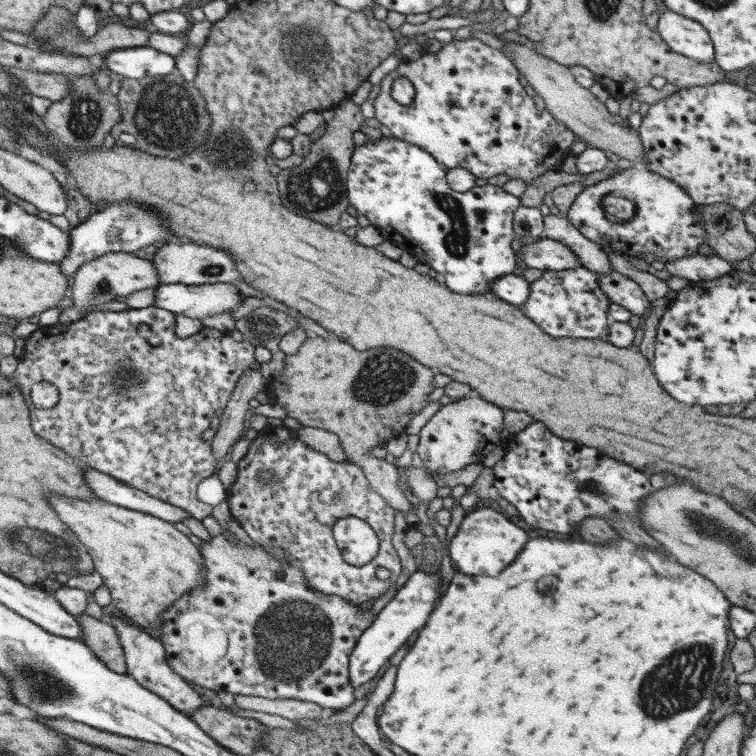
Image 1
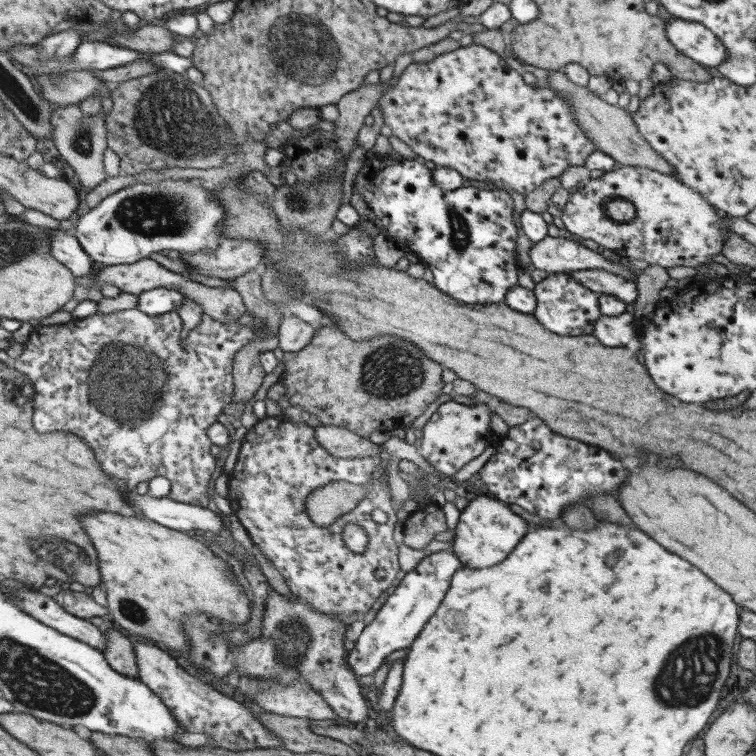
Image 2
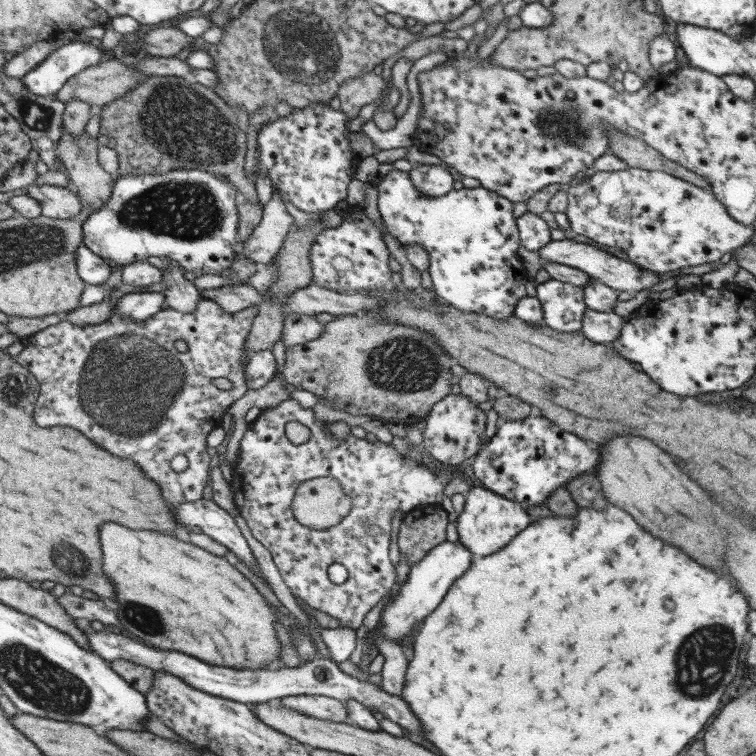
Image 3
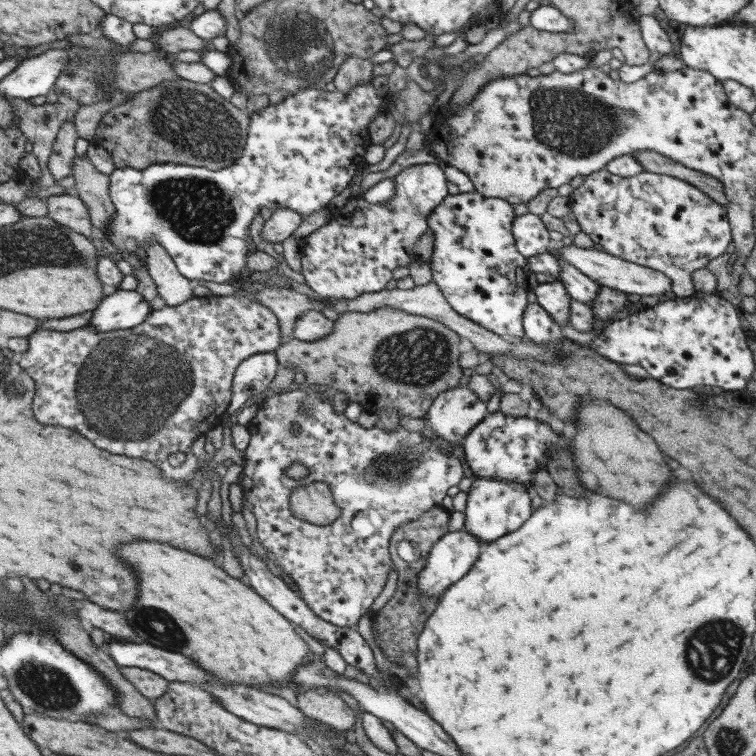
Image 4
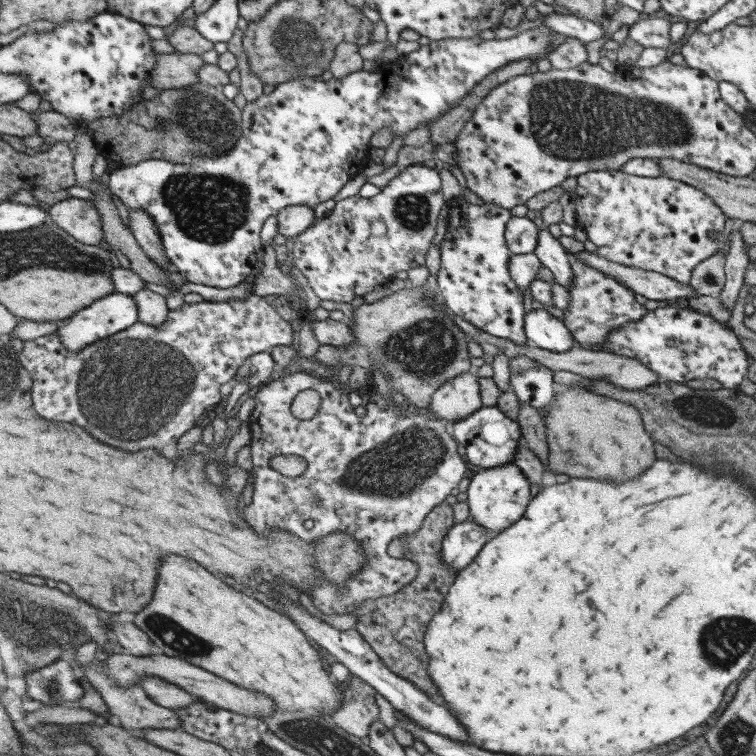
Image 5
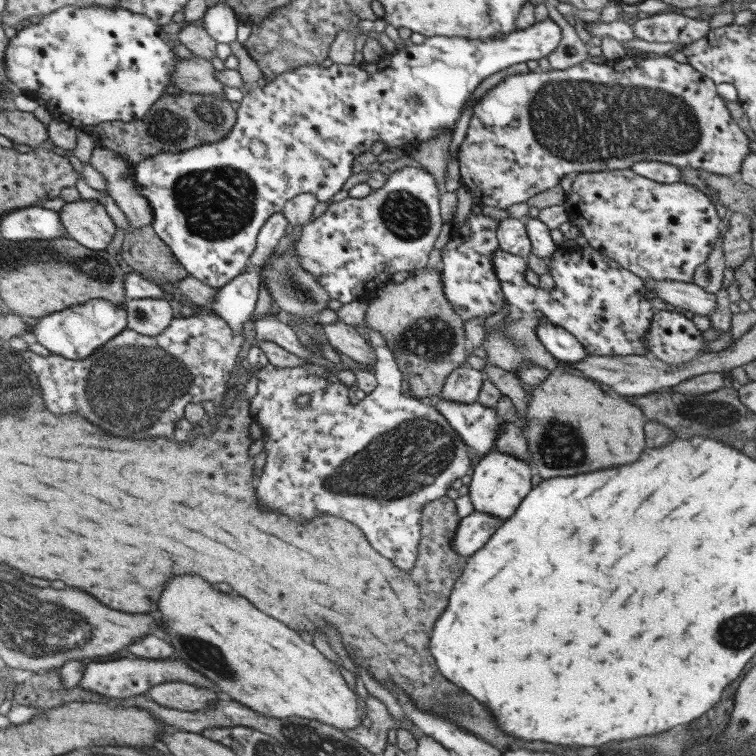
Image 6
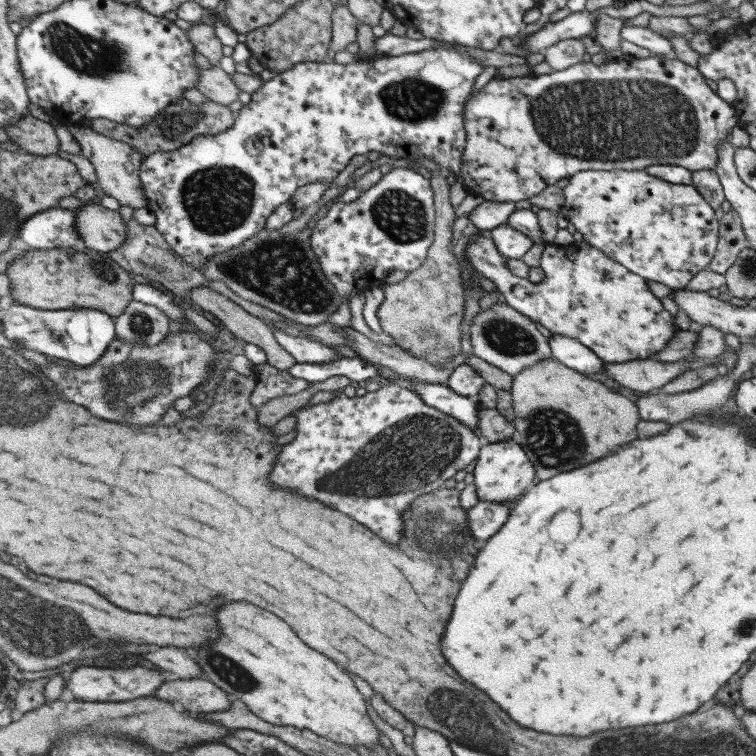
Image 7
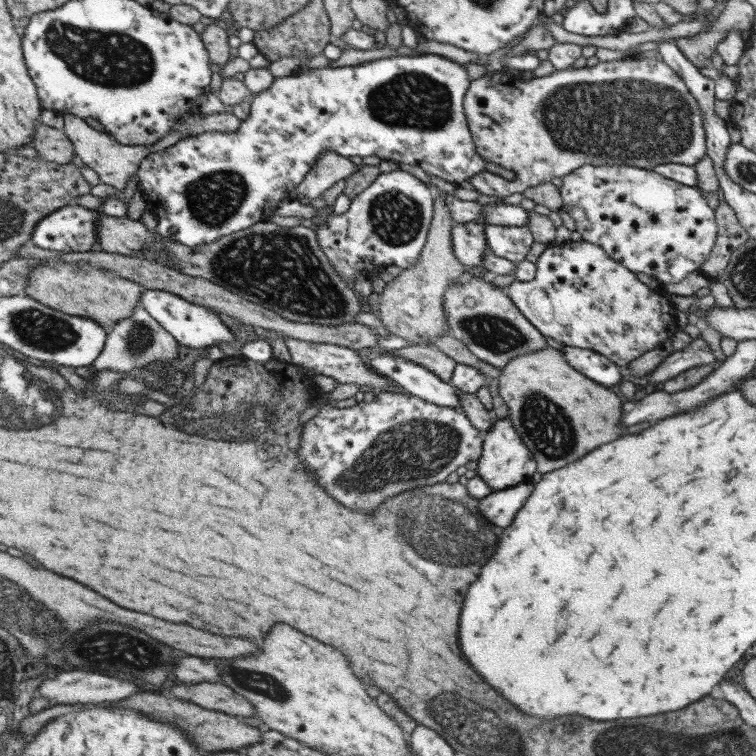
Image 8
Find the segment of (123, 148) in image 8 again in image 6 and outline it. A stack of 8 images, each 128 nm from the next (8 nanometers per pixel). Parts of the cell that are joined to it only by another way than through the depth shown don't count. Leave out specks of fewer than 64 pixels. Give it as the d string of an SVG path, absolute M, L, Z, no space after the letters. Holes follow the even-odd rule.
M96 142L90 164L108 181L106 192L124 212L131 228L153 222L151 203L135 189L134 163Z

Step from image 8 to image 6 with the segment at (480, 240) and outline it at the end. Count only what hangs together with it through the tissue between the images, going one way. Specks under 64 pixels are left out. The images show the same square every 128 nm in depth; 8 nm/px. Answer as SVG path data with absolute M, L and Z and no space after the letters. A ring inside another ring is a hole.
M590 245L573 249L558 247L557 251L548 260L549 274L555 282L552 292L542 290L525 279L527 257L514 256L509 252L498 249L493 254L493 267L500 281L505 300L524 313L524 316L534 317L536 311L542 312L544 320L554 326L560 326L568 333L576 337L576 340L584 346L586 352L594 356L647 356L645 349L645 337L652 328L652 318L656 311L652 302L646 300L648 291L645 279L632 274L628 269L622 268L615 260L600 254Z

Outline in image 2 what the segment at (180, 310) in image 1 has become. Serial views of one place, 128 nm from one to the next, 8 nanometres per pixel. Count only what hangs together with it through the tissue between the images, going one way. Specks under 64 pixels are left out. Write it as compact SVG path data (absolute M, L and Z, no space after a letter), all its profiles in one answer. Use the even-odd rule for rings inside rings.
M156 287L143 292L137 298L136 307L140 309L140 312L144 312L148 316L158 316L168 312L177 312L187 296L176 289Z

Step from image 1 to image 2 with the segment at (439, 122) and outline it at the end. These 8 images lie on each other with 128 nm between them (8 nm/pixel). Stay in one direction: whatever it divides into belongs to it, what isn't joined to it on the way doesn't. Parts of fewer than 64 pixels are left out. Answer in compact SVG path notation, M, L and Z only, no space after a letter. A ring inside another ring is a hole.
M470 44L469 46L459 47L450 52L444 52L436 56L429 62L413 62L402 72L398 80L391 84L382 98L377 102L380 108L384 122L392 129L393 135L406 142L410 148L417 154L418 158L430 160L438 167L453 168L460 172L465 179L470 179L476 183L492 182L502 190L516 190L520 194L527 195L530 191L538 188L545 180L560 177L568 166L585 166L585 160L592 151L597 148L595 144L583 133L583 129L575 124L575 117L572 114L571 106L562 95L556 93L549 86L535 87L527 85L518 71L511 69L504 58L501 58L496 52L479 44Z

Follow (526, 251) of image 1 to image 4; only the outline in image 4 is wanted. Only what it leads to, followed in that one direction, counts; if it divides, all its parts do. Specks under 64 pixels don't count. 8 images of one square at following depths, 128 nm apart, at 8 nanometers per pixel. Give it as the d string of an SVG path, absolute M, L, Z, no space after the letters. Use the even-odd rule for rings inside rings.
M574 243L569 246L559 244L556 246L555 254L563 258L568 264L575 266L582 274L588 275L599 285L616 288L622 292L626 292L628 295L637 294L640 297L660 297L660 295L672 288L671 280L663 272L622 260L594 247L580 248L574 245Z

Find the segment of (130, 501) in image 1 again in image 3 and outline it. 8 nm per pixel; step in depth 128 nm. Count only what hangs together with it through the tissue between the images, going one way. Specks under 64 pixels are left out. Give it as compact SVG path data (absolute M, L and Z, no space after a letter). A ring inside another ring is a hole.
M202 498L198 500L198 502L184 502L184 504L180 504L180 506L174 506L174 516L176 516L176 520L178 520L182 526L186 526L186 528L198 526L198 528L203 529L204 534L208 534L210 538L226 546L229 549L228 552L232 552L240 558L244 564L251 566L248 568L250 568L253 573L262 574L260 567L256 565L252 550L248 547L248 543L246 543L246 539L244 539L244 536L240 532L240 527L236 525L233 516L227 510L220 508L213 499L207 500Z

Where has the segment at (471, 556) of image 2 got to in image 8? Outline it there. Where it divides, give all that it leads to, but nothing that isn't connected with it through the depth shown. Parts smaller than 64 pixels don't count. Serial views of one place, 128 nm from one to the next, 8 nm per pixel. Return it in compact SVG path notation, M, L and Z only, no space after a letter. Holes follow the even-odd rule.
M500 418L492 425L492 429L483 432L483 451L478 461L477 474L489 484L493 492L512 488L521 482L530 480L537 471L536 457L520 437L518 430L510 418Z

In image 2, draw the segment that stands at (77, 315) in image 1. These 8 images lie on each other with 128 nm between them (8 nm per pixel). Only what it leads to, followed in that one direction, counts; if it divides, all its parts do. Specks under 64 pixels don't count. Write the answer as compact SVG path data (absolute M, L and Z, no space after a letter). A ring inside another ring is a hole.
M150 257L137 260L132 264L106 265L98 270L96 274L94 273L94 282L92 282L91 286L100 289L102 284L112 284L112 286L119 288L122 293L130 293L136 297L156 287L176 289L186 294L188 299L200 304L203 313L206 313L214 320L218 320L220 323L232 323L244 315L246 310L244 301L236 289L231 289L230 287L208 287L202 283L197 283L182 277L180 273L166 269L157 261L150 259Z

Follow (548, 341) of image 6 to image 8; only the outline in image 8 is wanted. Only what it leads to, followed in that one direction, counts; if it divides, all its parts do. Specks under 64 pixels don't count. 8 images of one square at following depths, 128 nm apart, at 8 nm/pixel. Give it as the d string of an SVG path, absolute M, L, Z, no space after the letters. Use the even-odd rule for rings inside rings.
M565 346L561 352L568 365L599 385L609 389L616 389L617 382L621 382L620 368L608 358L590 349Z

